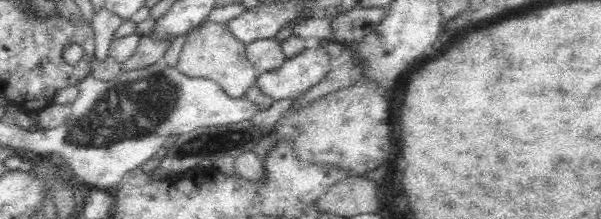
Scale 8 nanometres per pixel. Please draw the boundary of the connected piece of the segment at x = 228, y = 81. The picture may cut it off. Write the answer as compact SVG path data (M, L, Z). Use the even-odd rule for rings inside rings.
M226 22L200 24L186 36L176 68L186 75L214 79L229 96L242 98L249 89L256 87L255 78L258 75L255 67L247 59L246 46L242 40L234 36Z

